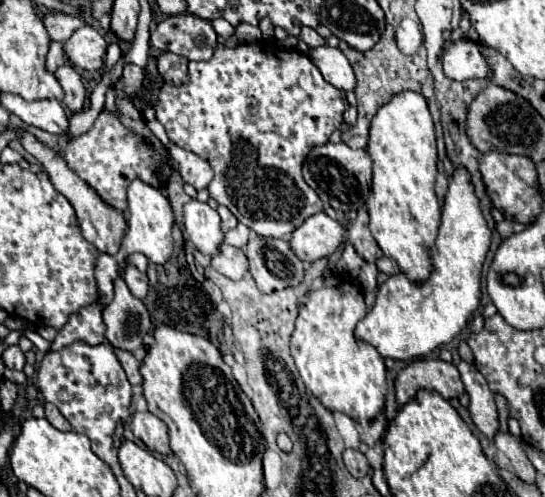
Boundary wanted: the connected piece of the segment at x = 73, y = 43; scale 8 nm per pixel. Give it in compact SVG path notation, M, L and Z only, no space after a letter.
M81 26L79 30L73 32L73 36L63 44L65 54L69 56L67 60L83 68L87 72L95 72L103 68L103 58L107 50L107 42L99 30L93 26Z

